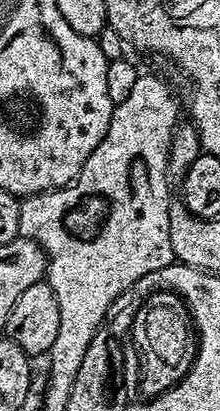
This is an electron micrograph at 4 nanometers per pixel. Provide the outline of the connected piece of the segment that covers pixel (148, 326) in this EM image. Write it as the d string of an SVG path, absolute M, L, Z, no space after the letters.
M153 291L137 304L133 315L132 338L140 356L141 386L155 387L158 393L176 386L198 357L198 329L188 305L175 291Z

